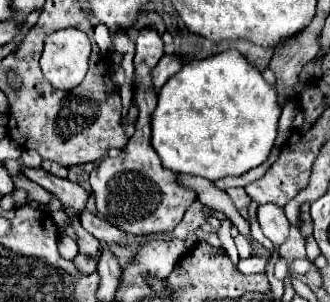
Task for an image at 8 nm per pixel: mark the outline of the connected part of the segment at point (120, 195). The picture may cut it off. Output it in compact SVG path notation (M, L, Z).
M142 28L136 38L134 56L134 106L138 108L136 132L116 158L106 158L90 174L90 186L96 198L96 208L112 226L128 234L172 232L182 220L188 206L196 200L196 192L178 182L178 174L162 168L150 144L150 114L156 106L156 90L152 88L152 68L164 56L164 44L154 28Z

